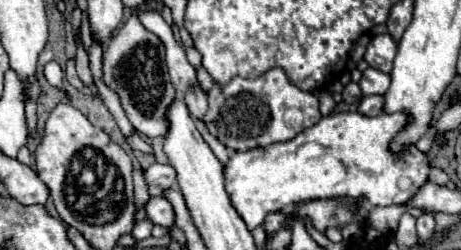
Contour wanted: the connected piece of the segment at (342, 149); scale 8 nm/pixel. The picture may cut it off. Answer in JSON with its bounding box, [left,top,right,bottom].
[223,112,429,230]

